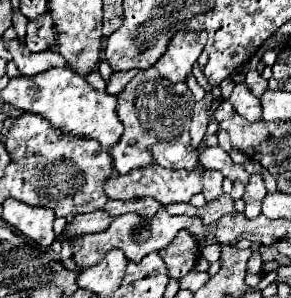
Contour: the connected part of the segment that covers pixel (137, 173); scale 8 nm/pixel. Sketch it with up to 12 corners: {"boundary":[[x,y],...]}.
{"boundary":[[113,168],[105,194],[111,200],[155,198],[159,204],[207,202],[223,190],[223,174],[195,170]]}

